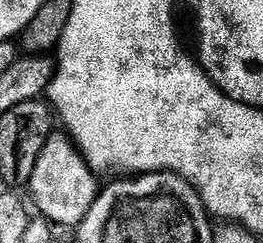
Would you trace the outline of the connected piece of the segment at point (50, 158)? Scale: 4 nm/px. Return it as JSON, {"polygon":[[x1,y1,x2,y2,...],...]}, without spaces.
{"polygon":[[52,136,37,156,37,166,31,171,30,177,33,178,29,185,33,188,33,197,37,200,38,207,46,213,42,214,50,222,58,221,61,225,77,227,85,220,95,203,99,192,99,177,89,168,89,162,85,160,82,150,68,136,57,136]]}

